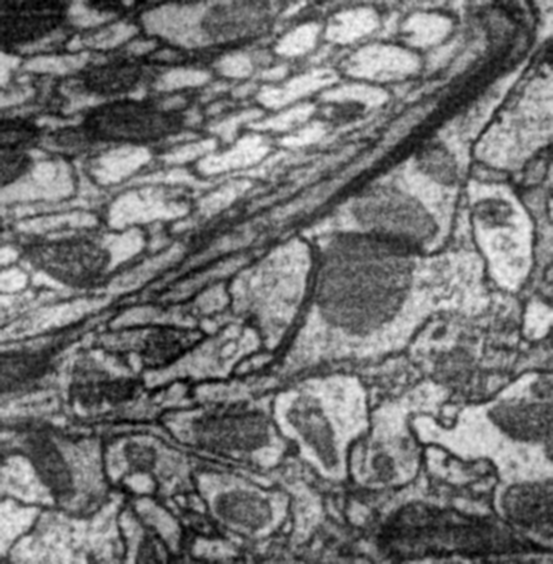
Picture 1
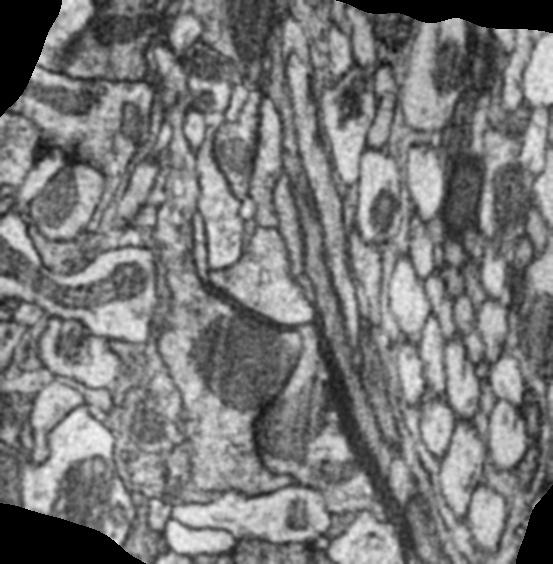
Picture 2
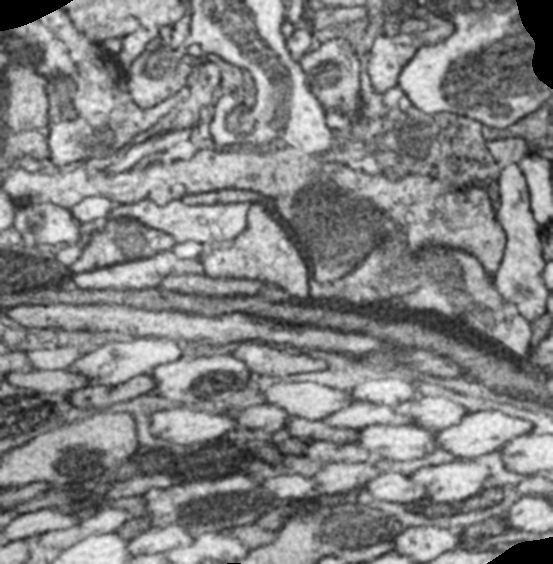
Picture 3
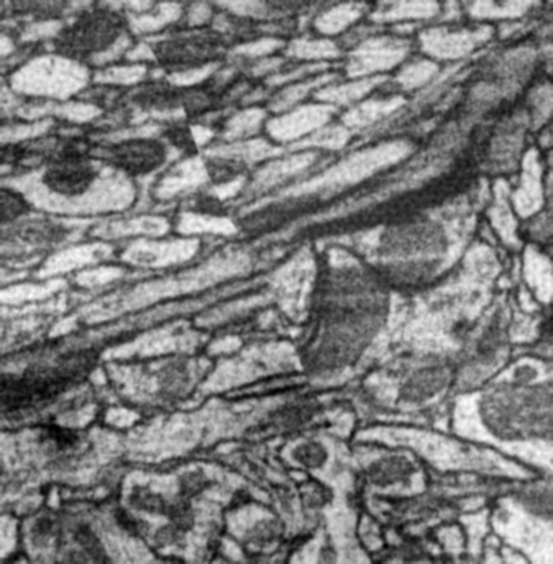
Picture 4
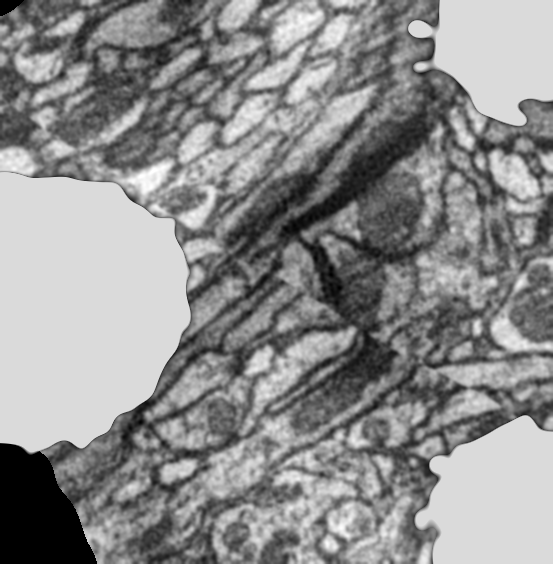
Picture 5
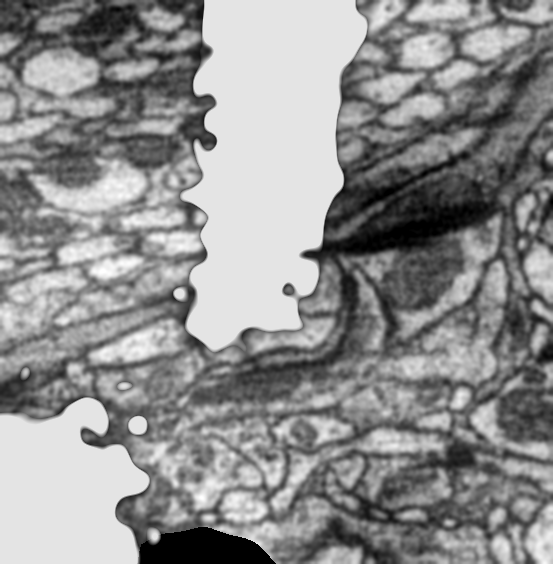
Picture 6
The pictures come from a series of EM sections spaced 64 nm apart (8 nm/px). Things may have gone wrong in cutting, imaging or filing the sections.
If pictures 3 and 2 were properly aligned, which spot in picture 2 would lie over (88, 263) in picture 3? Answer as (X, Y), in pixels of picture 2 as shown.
(250, 109)

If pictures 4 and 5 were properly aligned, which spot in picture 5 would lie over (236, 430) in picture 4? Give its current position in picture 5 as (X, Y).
(298, 433)

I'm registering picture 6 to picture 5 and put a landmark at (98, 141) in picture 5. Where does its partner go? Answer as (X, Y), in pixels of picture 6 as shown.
(173, 110)

